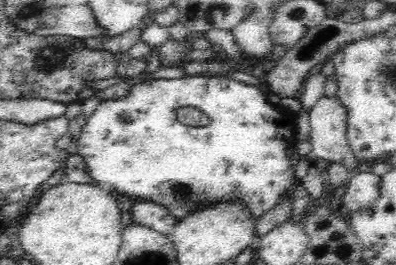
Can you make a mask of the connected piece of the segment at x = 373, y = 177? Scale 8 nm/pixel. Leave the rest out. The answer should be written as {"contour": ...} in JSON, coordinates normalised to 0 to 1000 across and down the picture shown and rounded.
{"contour":[[[922,626],[907,634],[904,653],[871,694],[859,792],[876,811],[937,777],[960,736],[960,679],[960,657]]]}

